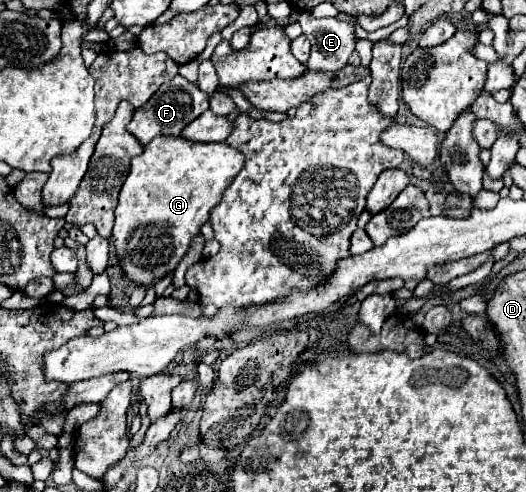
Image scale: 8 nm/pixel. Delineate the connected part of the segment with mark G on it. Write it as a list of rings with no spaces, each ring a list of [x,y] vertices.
[[[155,137],[145,145],[143,153],[131,159],[131,171],[121,187],[119,203],[115,209],[115,249],[121,267],[129,279],[137,285],[153,285],[163,275],[175,271],[181,257],[187,253],[189,243],[199,235],[201,225],[209,219],[209,211],[219,203],[223,191],[229,187],[233,177],[243,169],[245,157],[241,151],[227,143],[195,143],[185,137]]]

